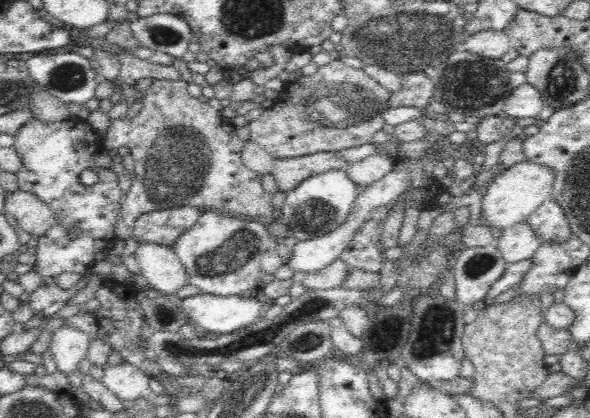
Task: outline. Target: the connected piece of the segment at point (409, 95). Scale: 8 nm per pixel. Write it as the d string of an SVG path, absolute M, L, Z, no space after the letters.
M409 73L400 76L400 88L396 92L390 93L386 105L390 108L398 108L399 106L408 106L414 108L428 108L428 103L433 100L434 83L428 79L425 73Z

